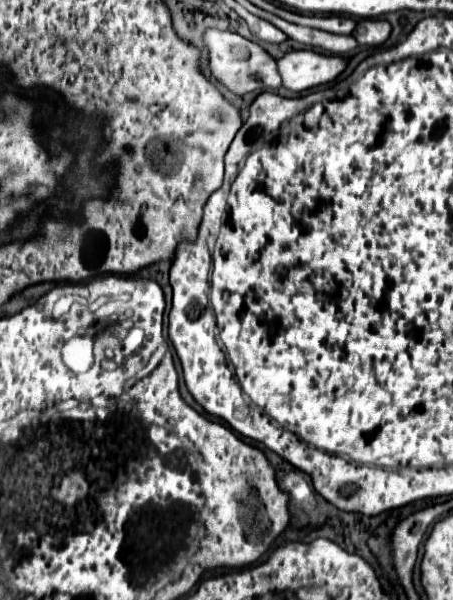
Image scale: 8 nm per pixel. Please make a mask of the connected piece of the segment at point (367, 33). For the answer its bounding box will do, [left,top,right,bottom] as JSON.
[353,19,391,45]

